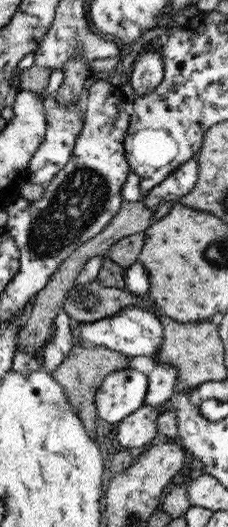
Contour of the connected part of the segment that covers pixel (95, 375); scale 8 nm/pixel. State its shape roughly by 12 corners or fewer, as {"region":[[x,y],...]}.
{"region":[[74,346],[54,377],[92,439],[95,395],[131,357],[103,346]]}

